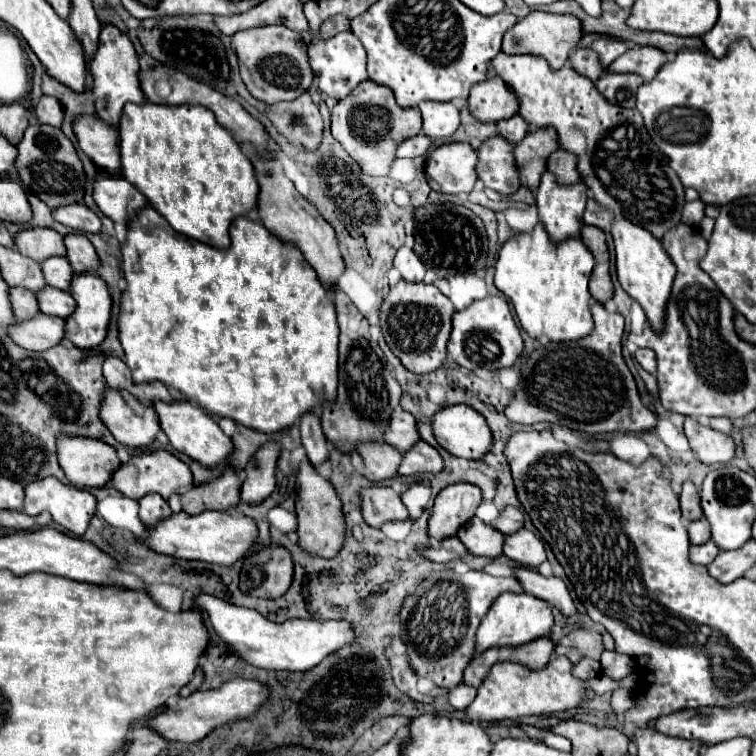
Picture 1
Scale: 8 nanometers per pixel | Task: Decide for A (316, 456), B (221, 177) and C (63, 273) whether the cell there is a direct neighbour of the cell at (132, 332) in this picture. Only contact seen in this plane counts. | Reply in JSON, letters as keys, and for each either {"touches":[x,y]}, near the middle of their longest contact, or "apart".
{"A":{"touches":[305,413]},"B":{"touches":[191,238]},"C":"apart"}

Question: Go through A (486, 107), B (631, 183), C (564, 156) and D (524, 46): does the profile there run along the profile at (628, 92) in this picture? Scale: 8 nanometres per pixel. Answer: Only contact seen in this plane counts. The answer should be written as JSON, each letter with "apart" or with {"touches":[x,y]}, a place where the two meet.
{"A":"apart","B":{"touches":[609,100]},"C":"apart","D":"apart"}

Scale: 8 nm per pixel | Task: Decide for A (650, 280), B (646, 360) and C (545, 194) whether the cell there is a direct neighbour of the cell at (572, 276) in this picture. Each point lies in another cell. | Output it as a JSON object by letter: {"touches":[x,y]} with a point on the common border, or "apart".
{"A":"apart","B":"apart","C":{"touches":[551,238]}}

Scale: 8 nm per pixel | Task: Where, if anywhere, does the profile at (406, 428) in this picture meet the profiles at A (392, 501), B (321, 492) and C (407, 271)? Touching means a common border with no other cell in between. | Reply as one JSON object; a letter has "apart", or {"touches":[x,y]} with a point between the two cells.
{"A":"apart","B":"apart","C":"apart"}

